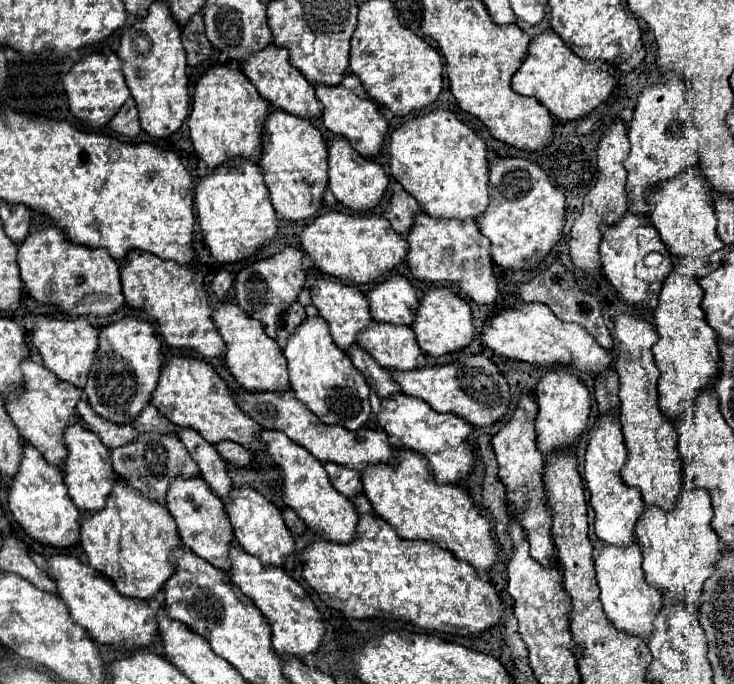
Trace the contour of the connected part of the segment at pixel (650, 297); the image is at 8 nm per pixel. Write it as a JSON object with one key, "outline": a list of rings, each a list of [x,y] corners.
{"outline":[[[624,215],[614,225],[602,225],[600,263],[608,281],[616,287],[618,295],[626,303],[644,305],[654,309],[660,287],[666,275],[672,271],[672,255],[662,243],[658,231],[650,223],[648,215]]]}

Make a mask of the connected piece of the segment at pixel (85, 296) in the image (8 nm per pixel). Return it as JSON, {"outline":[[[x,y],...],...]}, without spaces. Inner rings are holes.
{"outline":[[[58,225],[28,233],[22,245],[18,245],[18,265],[28,293],[38,303],[58,305],[64,313],[110,315],[124,305],[118,261],[104,247],[90,249],[72,243]]]}

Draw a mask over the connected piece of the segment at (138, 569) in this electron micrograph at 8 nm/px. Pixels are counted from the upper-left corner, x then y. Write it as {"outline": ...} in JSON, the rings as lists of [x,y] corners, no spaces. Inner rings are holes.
{"outline":[[[122,477],[114,481],[112,493],[100,511],[82,511],[80,545],[88,555],[90,565],[110,577],[114,587],[136,599],[150,599],[164,587],[164,581],[174,571],[168,551],[180,545],[176,523],[166,505],[152,501]]]}

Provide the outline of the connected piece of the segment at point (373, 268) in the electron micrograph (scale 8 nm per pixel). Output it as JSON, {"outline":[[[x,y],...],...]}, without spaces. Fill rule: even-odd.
{"outline":[[[328,211],[304,225],[300,233],[302,249],[310,255],[314,265],[328,275],[368,283],[386,271],[392,271],[408,253],[404,237],[390,227],[390,221],[378,213],[346,213]]]}

